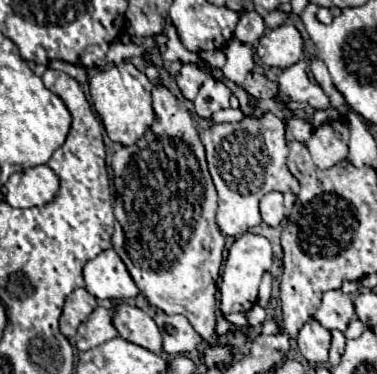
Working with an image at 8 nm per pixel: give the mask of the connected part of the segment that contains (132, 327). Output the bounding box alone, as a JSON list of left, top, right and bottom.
[114,304,162,354]

